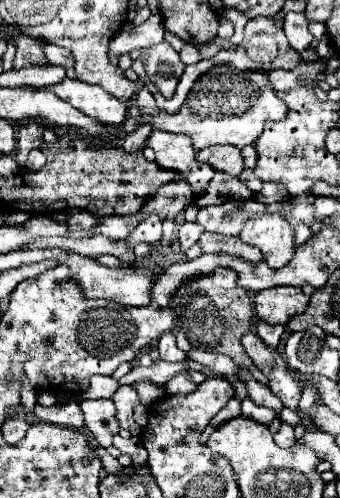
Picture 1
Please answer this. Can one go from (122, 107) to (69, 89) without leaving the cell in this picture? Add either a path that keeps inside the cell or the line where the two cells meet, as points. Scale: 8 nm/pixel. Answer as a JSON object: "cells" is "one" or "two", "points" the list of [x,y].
{"cells":"one","points":[[96,103]]}

